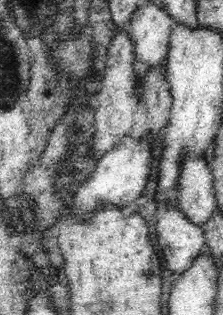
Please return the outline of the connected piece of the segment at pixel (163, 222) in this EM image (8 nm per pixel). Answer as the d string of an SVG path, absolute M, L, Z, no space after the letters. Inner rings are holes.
M164 203L159 211L156 241L167 262L166 269L173 277L178 276L206 249L204 229L194 224L177 203Z

